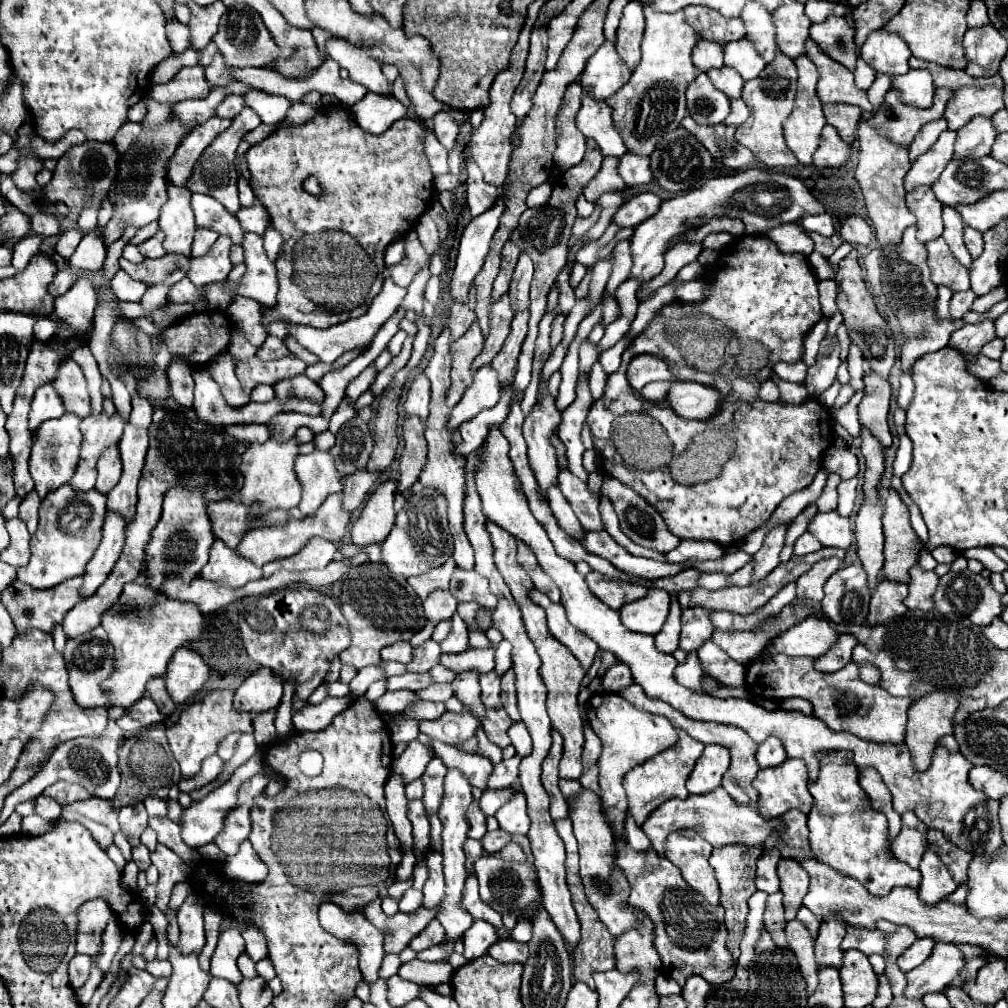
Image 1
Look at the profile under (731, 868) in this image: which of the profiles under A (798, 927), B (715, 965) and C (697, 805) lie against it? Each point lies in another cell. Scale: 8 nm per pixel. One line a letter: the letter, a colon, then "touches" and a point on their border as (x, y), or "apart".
A: apart
B: touches (727, 933)
C: touches (739, 842)

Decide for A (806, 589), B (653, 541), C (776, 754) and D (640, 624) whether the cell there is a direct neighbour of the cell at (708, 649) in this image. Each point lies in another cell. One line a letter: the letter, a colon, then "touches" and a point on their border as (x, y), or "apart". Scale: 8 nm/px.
A: apart
B: apart
C: apart
D: apart

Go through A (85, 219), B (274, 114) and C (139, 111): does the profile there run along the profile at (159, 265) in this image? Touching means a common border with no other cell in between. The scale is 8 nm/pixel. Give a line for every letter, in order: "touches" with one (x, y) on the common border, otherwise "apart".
A: apart
B: apart
C: apart

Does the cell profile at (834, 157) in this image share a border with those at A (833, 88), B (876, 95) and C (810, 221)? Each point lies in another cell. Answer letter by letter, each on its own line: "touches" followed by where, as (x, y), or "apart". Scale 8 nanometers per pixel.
A: apart
B: apart
C: apart

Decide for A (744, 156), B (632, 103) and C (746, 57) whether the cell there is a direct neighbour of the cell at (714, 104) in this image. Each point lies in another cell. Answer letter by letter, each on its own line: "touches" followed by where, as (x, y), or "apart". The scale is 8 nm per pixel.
A: touches (703, 123)
B: touches (686, 92)
C: apart

